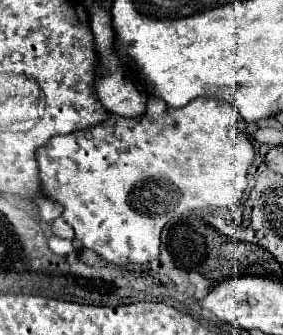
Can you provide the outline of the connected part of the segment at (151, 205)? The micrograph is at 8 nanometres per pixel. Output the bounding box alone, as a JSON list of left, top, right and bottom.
[37,96,255,264]

